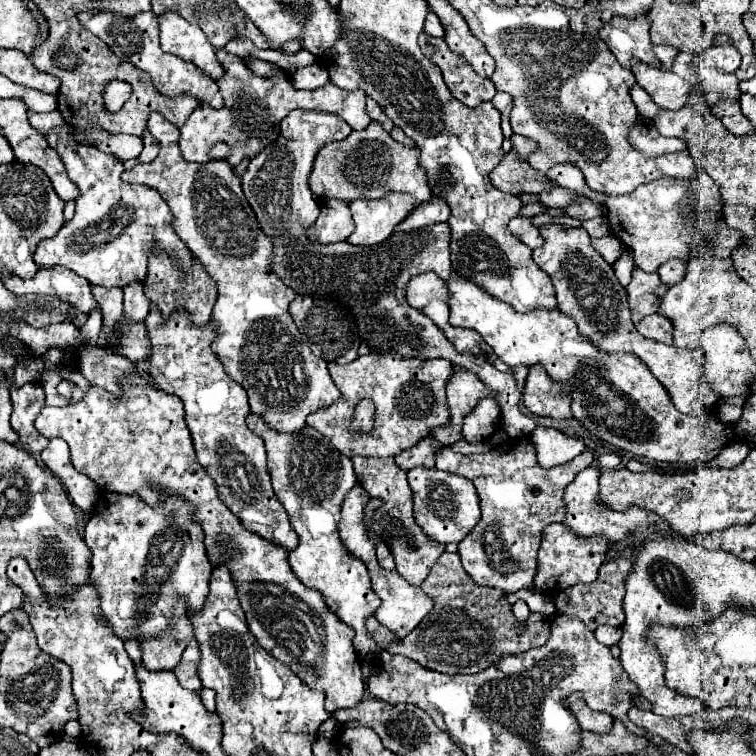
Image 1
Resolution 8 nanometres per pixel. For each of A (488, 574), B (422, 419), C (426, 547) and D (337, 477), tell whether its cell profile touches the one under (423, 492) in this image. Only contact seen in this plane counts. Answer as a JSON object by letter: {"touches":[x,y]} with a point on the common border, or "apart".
{"A":{"touches":[476,493]},"B":"apart","C":{"touches":[414,514]},"D":"apart"}

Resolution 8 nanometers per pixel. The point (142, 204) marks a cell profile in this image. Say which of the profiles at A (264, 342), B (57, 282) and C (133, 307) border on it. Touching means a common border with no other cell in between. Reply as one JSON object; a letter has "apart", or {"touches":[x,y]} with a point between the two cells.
{"A":{"touches":[166,205]},"B":{"touches":[68,269]},"C":{"touches":[131,283]}}

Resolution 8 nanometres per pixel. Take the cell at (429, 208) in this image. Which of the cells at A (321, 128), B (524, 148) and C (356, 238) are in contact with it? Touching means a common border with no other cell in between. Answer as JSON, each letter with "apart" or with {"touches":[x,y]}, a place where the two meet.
{"A":{"touches":[420,228]},"B":"apart","C":{"touches":[404,219]}}

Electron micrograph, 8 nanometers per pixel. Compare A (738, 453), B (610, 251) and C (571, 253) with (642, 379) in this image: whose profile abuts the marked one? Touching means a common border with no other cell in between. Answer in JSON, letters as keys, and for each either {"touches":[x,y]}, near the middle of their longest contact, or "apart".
{"A":{"touches":[720,451]},"B":"apart","C":{"touches":[639,358]}}

